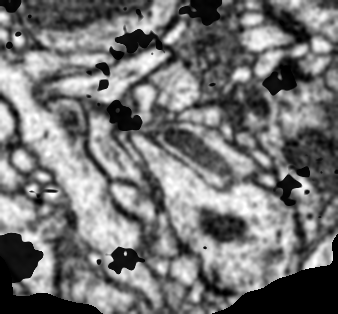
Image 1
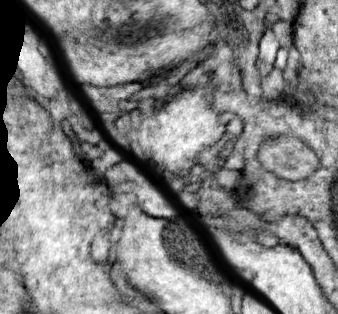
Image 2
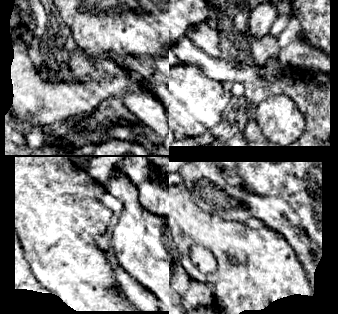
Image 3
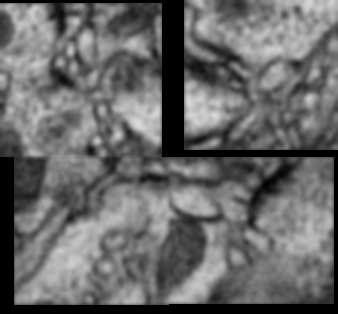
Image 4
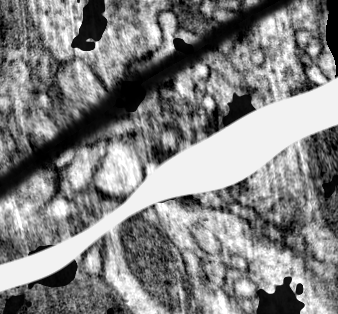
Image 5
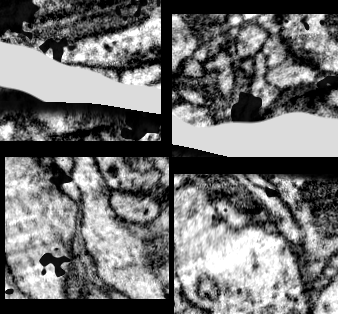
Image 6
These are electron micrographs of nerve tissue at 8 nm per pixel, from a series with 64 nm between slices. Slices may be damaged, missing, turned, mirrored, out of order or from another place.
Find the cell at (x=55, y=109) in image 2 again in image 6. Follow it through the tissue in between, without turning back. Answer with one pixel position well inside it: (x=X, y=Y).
(x=5, y=134)

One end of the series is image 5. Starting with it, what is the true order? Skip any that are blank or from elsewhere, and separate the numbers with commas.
5, 4, 2, 3, 6, 1

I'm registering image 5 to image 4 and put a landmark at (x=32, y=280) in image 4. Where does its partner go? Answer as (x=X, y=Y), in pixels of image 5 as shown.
(x=326, y=312)

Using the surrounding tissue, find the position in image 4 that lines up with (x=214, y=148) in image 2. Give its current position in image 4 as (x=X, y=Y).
(x=113, y=126)

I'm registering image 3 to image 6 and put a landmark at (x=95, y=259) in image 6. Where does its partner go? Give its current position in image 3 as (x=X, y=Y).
(x=122, y=255)

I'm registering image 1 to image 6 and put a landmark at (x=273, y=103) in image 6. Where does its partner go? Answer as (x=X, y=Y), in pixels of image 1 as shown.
(x=252, y=67)

